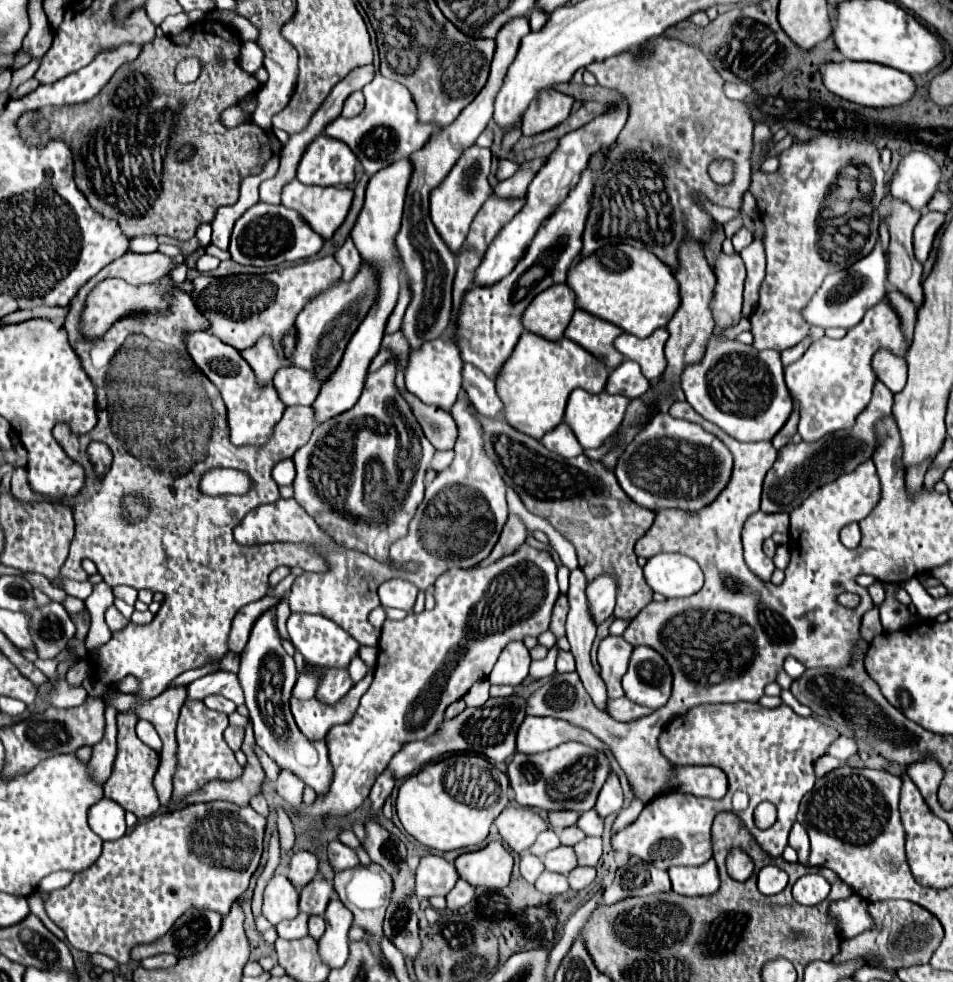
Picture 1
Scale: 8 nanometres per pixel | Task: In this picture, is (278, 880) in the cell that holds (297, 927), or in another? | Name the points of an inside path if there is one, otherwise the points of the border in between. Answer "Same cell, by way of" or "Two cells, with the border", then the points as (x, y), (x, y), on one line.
Two cells, with the border (276, 927), (280, 922), (283, 922), (284, 920), (296, 918), (296, 916), (298, 916), (299, 914), (299, 911)

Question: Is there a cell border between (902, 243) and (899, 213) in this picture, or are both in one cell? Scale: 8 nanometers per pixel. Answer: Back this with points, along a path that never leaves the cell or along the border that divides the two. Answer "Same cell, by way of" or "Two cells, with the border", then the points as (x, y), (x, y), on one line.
Same cell, by way of (898, 228)

